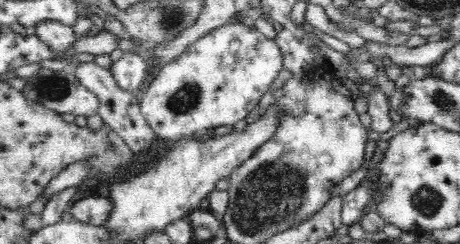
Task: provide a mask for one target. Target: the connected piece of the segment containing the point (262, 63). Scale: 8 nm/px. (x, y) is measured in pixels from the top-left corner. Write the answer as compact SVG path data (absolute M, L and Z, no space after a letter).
M241 22L227 23L212 29L207 35L200 37L186 47L171 63L164 65L150 81L148 90L140 99L140 110L147 124L159 138L165 141L179 141L183 137L191 137L198 131L221 126L235 126L259 105L261 96L277 79L283 69L283 52L274 39L267 38L255 27Z

